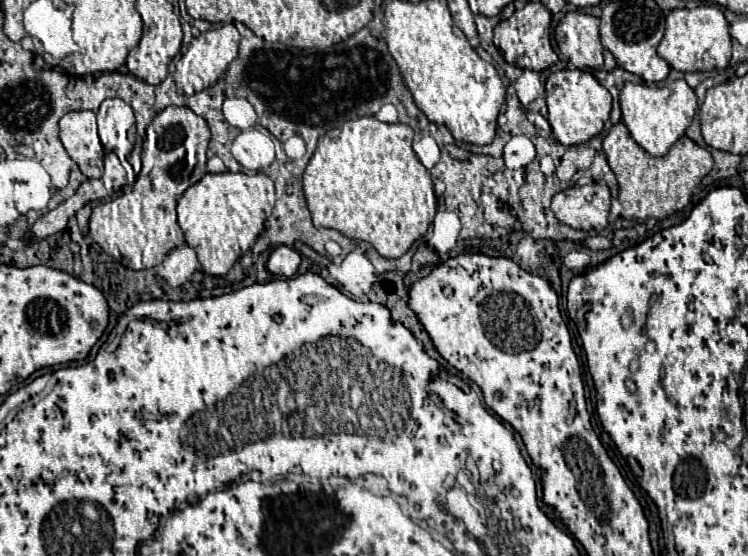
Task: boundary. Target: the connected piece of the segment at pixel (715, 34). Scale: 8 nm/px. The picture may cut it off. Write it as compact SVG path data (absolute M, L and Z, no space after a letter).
M699 5L695 9L673 9L665 19L665 35L657 47L657 55L663 57L675 71L711 71L725 69L731 61L731 37L729 23L723 11L715 5Z

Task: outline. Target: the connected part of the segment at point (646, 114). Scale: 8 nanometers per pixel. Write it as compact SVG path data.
M677 79L671 85L663 85L663 87L625 83L619 95L625 127L629 129L635 143L641 145L653 157L663 157L669 151L669 147L685 135L697 109L695 103L697 103L695 93L683 79Z

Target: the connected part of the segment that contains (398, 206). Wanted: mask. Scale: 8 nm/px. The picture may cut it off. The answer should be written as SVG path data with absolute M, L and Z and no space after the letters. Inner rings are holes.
M359 117L319 137L317 149L303 173L303 191L315 227L337 229L349 239L369 241L381 257L401 257L413 241L423 237L437 213L431 173L411 149L413 129L405 123L383 123L377 117Z

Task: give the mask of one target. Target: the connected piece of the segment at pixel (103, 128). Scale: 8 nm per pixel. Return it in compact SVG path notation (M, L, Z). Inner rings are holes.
M117 97L105 99L97 111L97 125L105 151L115 153L121 161L127 159L135 143L135 117L131 105Z

